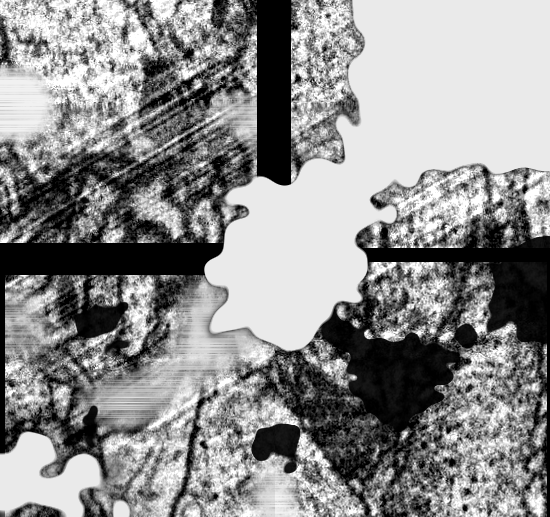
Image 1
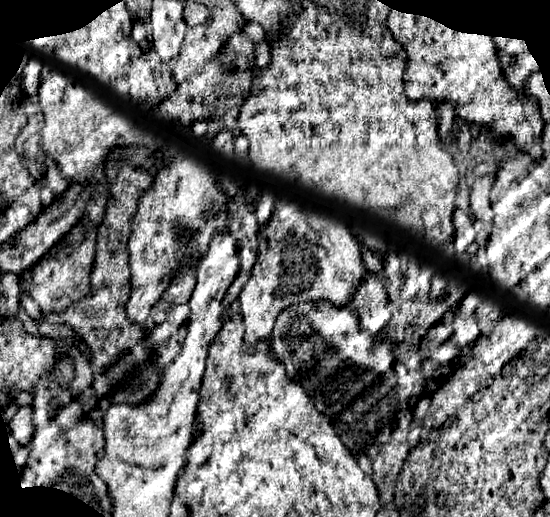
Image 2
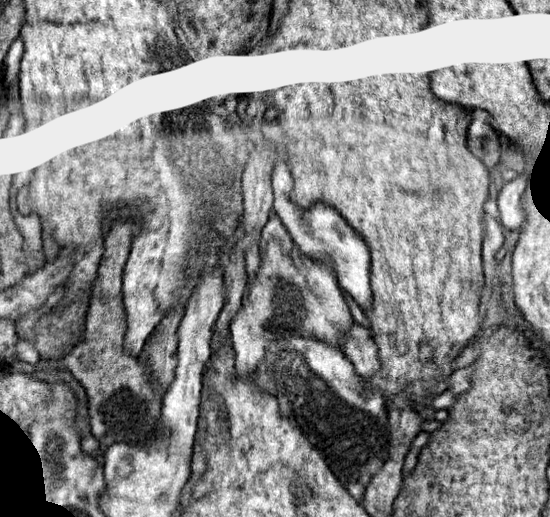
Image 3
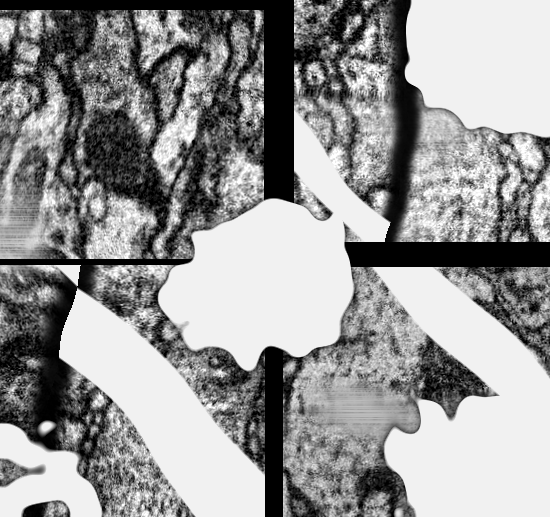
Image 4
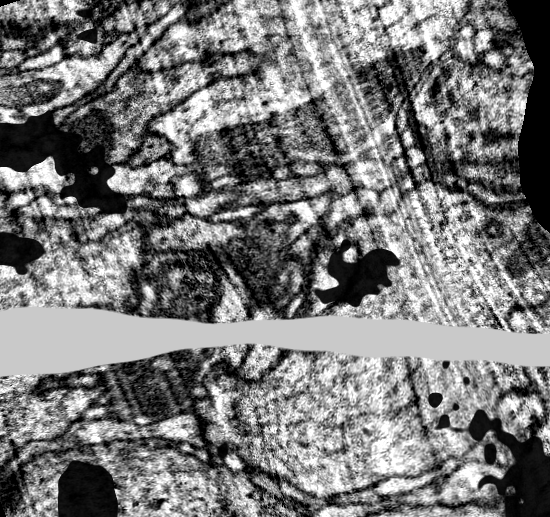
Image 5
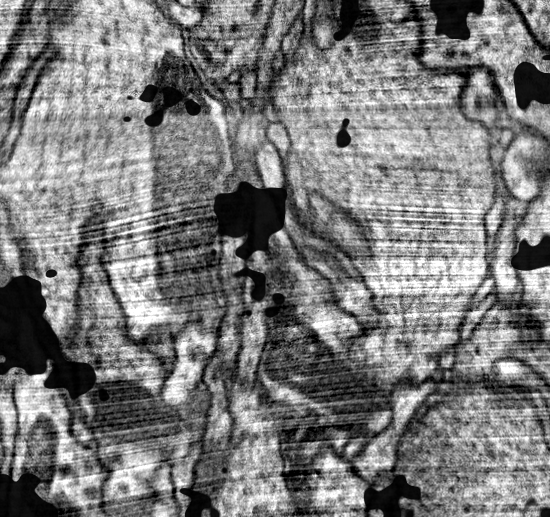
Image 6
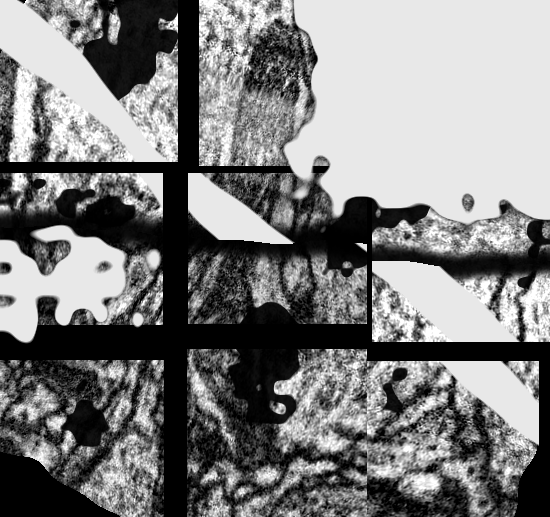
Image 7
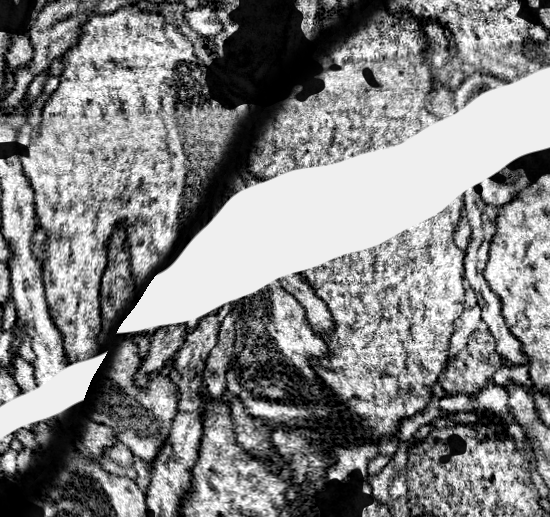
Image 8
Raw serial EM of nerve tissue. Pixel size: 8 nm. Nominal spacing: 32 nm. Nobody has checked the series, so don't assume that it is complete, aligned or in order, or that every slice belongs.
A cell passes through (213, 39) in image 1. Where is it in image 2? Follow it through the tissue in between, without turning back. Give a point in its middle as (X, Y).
(214, 68)

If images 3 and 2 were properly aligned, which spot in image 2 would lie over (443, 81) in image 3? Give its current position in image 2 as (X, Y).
(416, 79)

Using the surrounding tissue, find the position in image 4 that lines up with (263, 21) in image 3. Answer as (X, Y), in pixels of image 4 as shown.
(333, 25)

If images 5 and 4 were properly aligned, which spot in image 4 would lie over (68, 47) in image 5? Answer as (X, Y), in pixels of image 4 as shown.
(7, 120)

